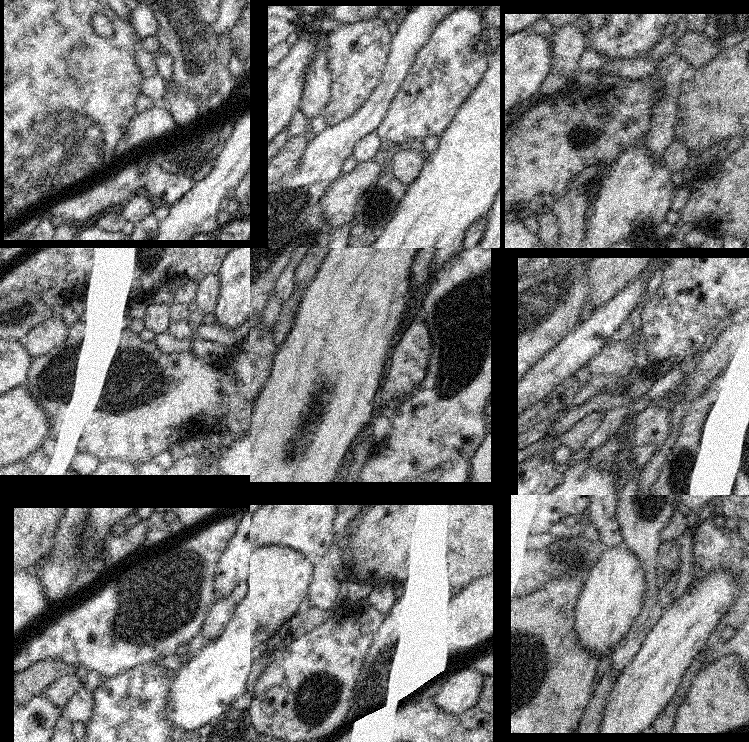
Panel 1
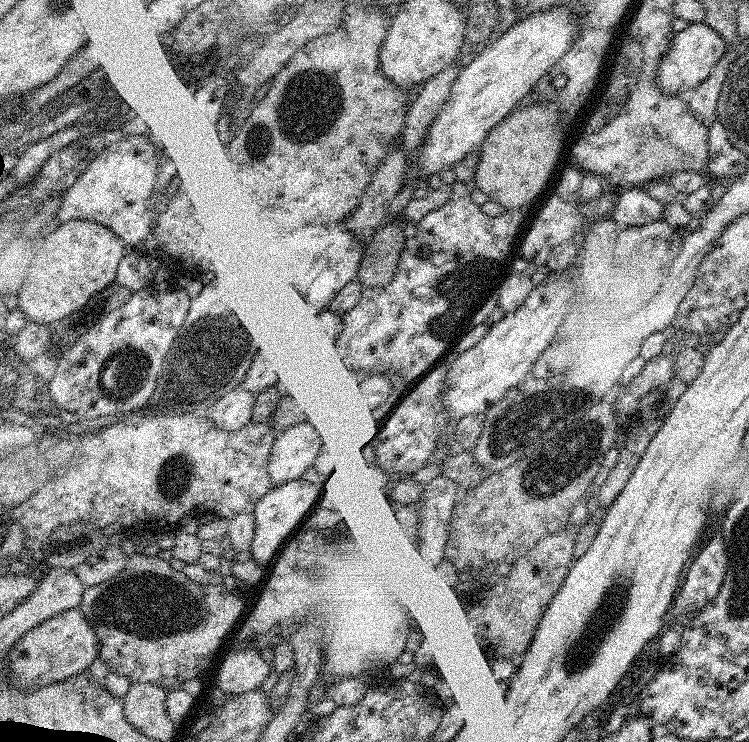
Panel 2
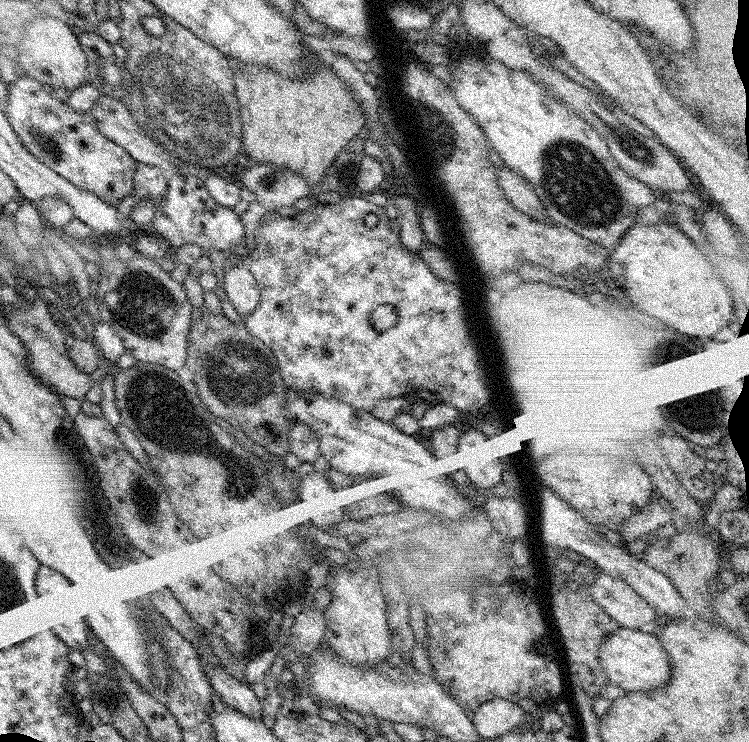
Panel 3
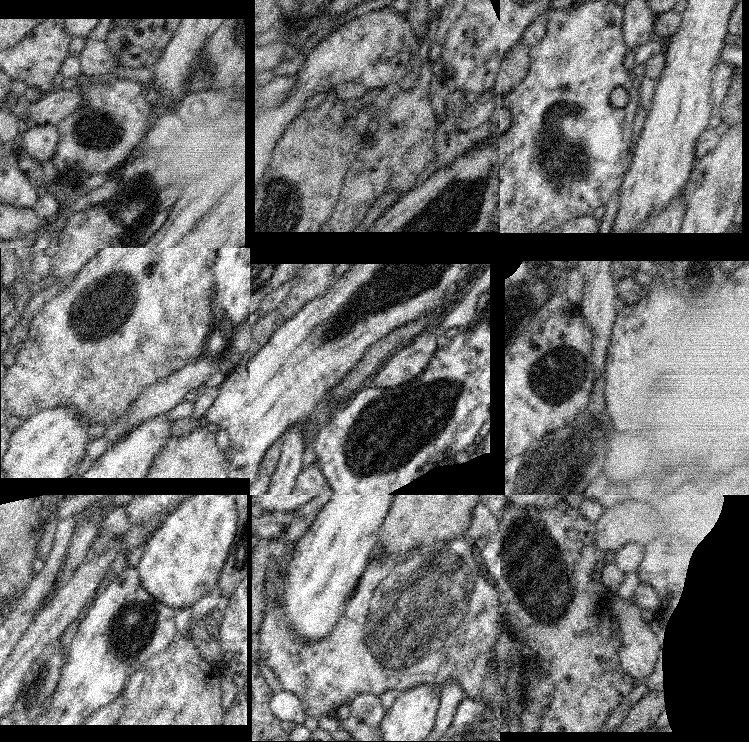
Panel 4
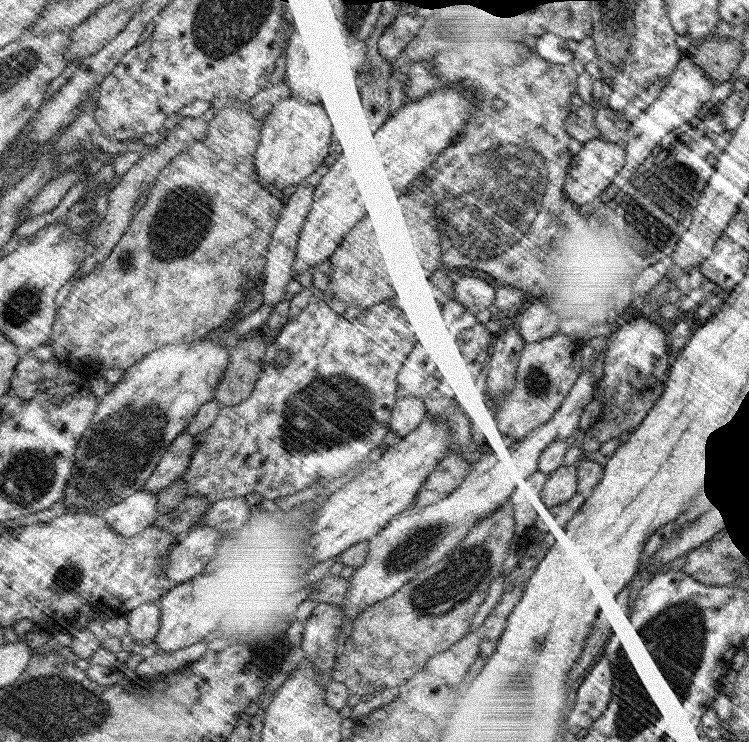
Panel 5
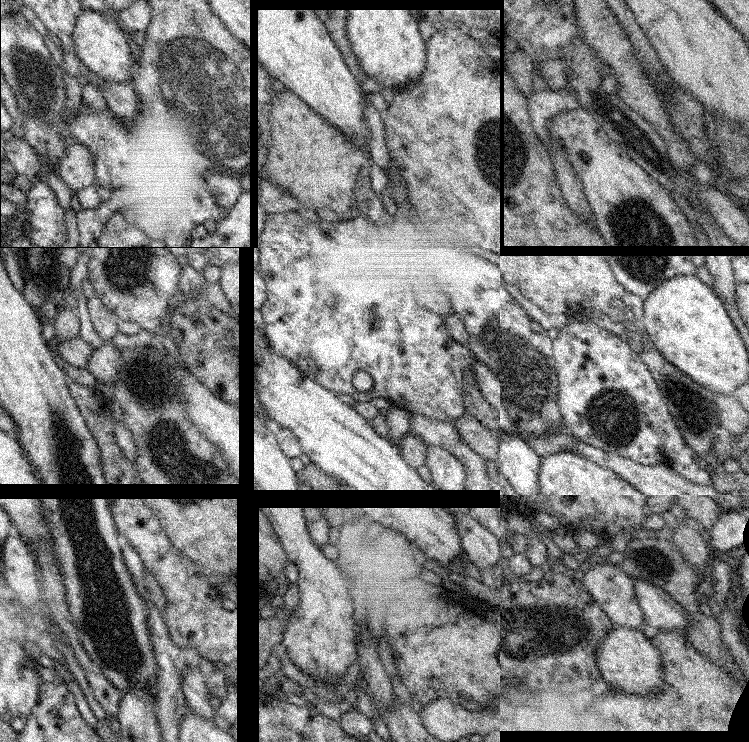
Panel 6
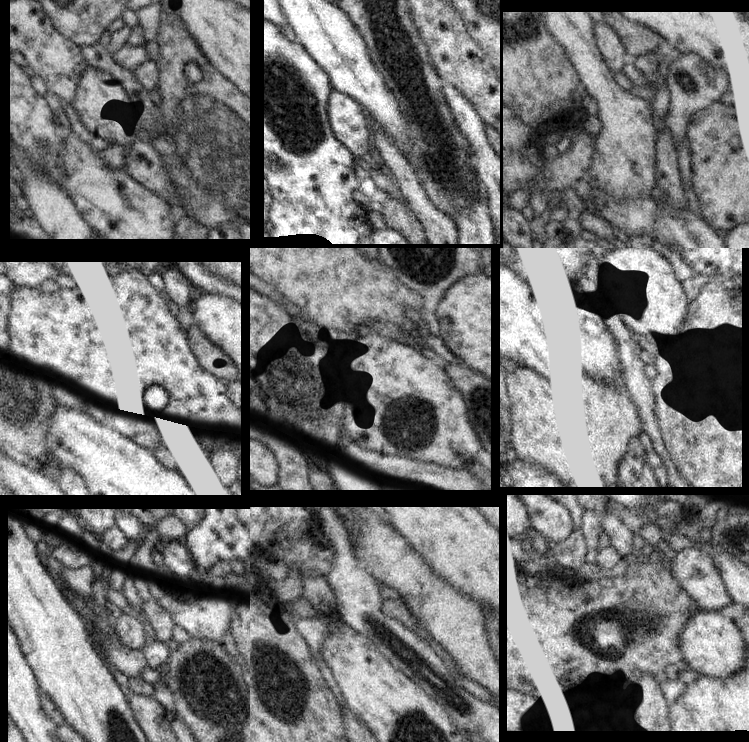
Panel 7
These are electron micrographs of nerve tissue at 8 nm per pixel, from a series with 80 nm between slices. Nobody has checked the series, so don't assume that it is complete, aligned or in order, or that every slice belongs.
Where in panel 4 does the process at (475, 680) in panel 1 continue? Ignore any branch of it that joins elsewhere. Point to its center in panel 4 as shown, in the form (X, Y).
(628, 455)

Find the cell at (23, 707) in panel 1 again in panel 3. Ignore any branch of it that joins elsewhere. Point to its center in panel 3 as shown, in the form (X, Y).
(483, 468)

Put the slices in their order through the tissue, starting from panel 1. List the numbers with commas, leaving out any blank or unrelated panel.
1, 2, 5, 4, 6, 7, 3

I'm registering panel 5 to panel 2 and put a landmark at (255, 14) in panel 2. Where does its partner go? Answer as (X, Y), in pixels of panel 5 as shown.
(126, 134)

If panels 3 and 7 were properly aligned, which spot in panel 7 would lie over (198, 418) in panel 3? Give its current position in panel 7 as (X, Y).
(244, 694)

